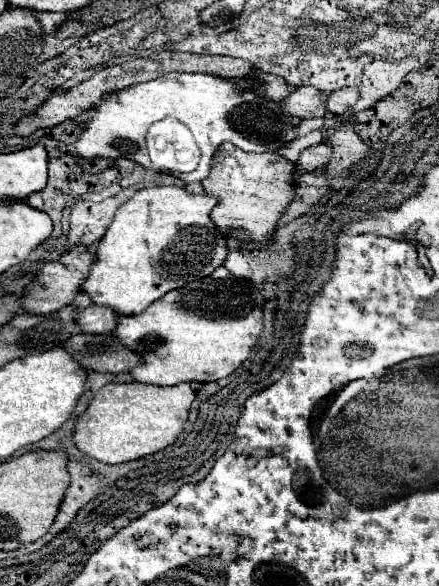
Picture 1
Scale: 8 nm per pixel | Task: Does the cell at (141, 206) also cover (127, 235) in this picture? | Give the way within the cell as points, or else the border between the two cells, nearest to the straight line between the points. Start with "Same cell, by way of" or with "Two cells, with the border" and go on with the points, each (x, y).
Same cell, by way of (140, 224)

